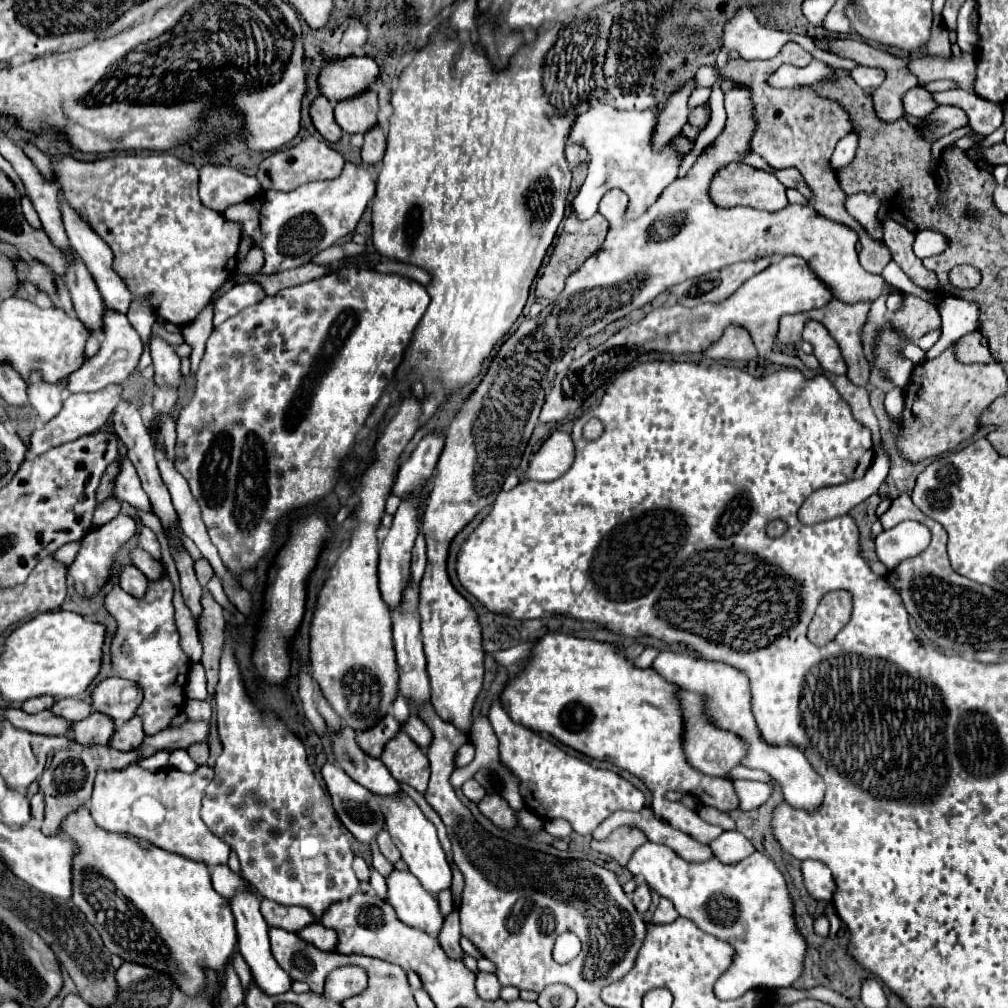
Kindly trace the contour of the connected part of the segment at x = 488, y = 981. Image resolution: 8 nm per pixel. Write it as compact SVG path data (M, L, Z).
M478 973L478 979L476 979L476 991L478 991L478 995L482 997L482 999L486 999L486 1001L496 1001L496 999L500 999L500 989L502 989L502 985L498 983L498 979L496 979L496 975L492 975L492 973Z

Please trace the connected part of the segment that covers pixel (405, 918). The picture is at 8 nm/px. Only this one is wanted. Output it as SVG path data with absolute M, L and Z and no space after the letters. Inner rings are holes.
M394 871L388 879L388 903L396 909L402 923L422 929L438 937L444 925L440 907L434 895L420 887L420 881L410 871Z

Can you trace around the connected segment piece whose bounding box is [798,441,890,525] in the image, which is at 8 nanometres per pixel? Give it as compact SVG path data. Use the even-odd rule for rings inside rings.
M880 441L876 447L874 447L874 459L872 459L872 465L870 469L866 471L866 475L862 479L856 479L856 481L850 481L850 483L844 483L844 485L836 485L836 487L826 487L820 489L820 491L814 491L806 501L804 505L800 507L798 511L798 519L804 523L804 525L814 525L822 521L828 521L830 519L847 514L857 504L868 499L870 495L878 493L880 485L884 483L886 475L890 471L890 457L884 449L884 443Z

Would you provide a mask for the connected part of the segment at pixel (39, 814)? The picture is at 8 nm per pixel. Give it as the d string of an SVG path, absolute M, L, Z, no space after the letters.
M36 793L30 801L30 807L32 807L32 817L36 821L42 821L44 819L44 795L42 793Z

